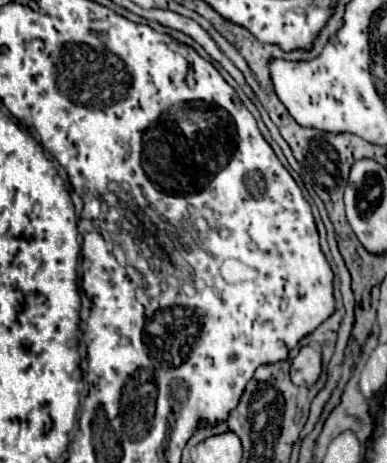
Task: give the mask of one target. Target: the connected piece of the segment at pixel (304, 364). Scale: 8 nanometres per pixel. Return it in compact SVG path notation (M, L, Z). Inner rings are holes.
M303 347L291 365L291 381L297 387L313 387L321 375L321 351L317 347Z

